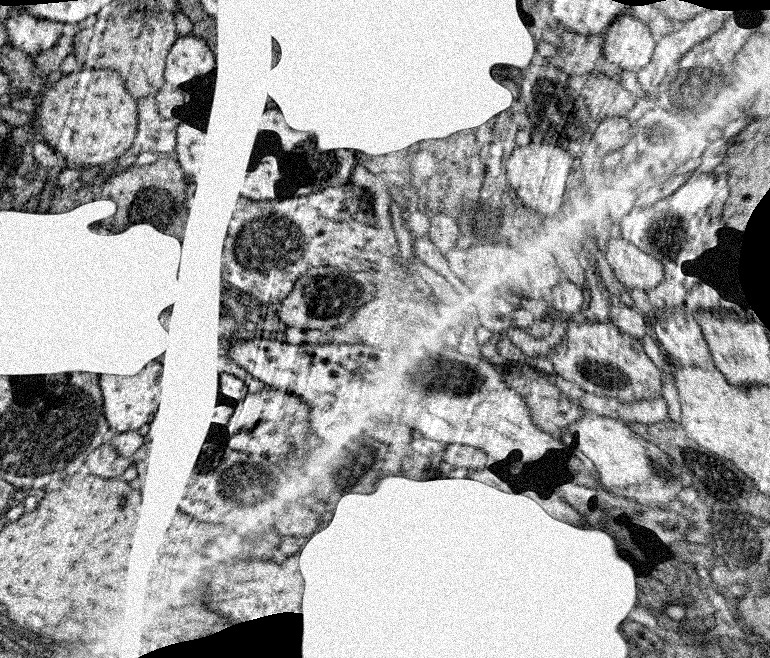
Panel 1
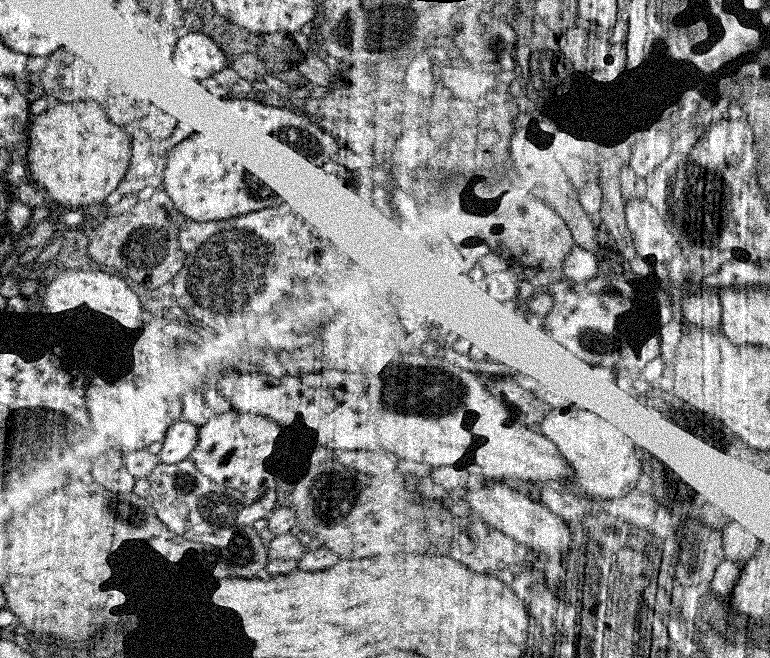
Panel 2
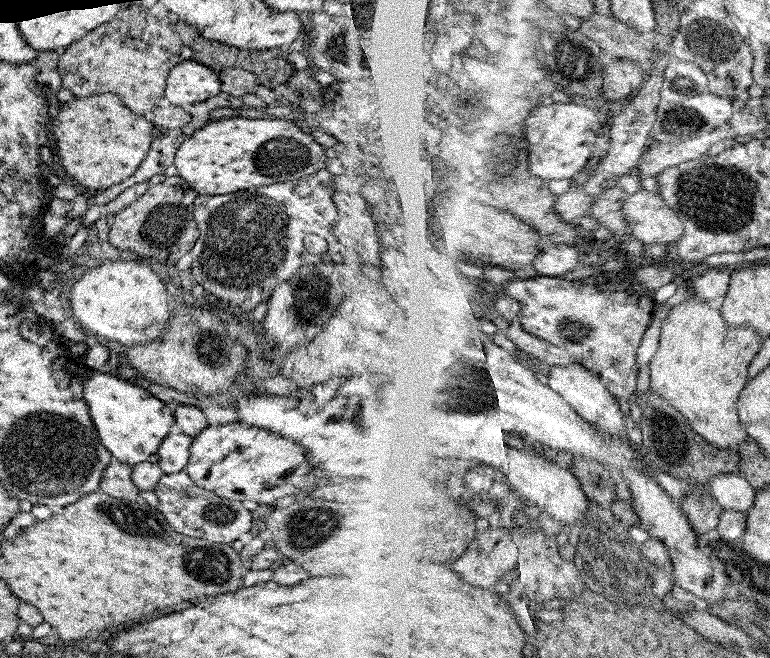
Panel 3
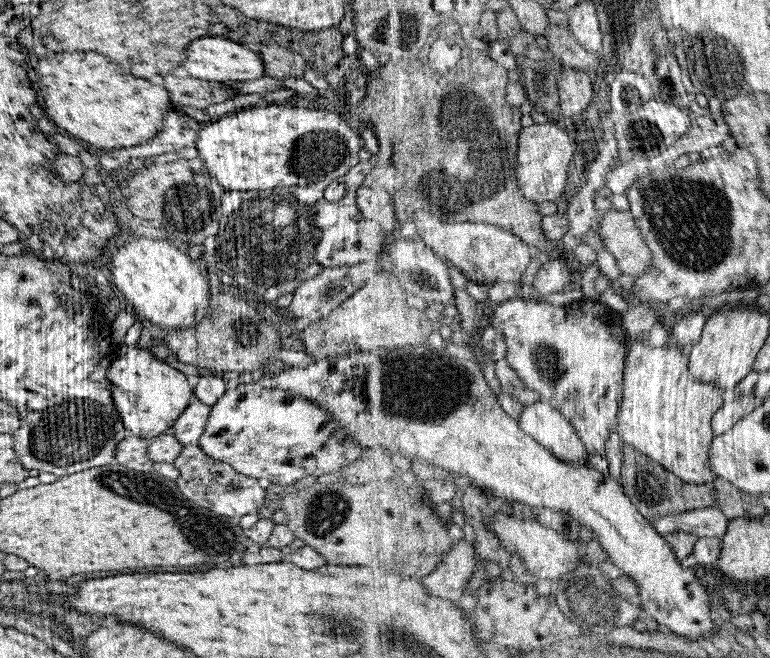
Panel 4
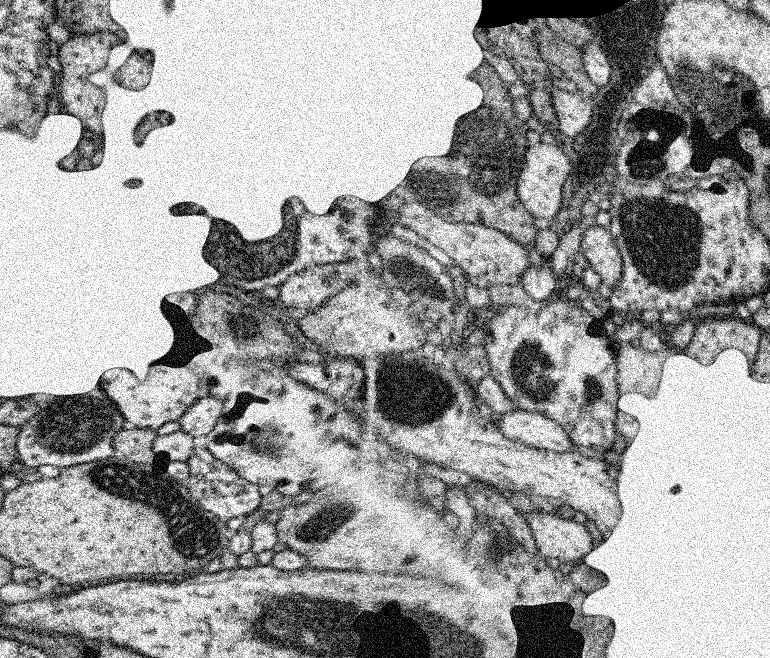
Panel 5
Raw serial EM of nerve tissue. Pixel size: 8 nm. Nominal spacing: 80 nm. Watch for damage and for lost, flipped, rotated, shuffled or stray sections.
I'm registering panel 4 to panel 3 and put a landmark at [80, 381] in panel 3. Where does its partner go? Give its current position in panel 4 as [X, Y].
[115, 360]

